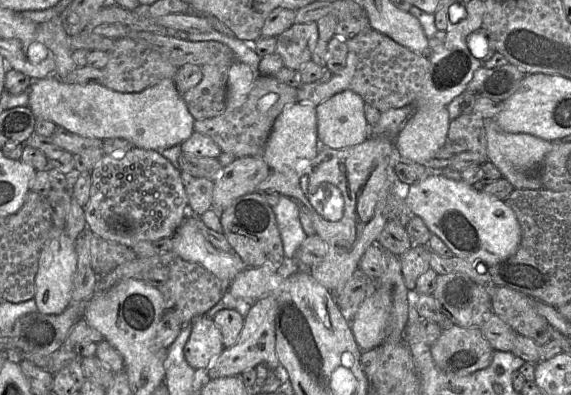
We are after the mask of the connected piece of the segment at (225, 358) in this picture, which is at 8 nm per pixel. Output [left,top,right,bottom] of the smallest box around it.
[206,295,280,379]

